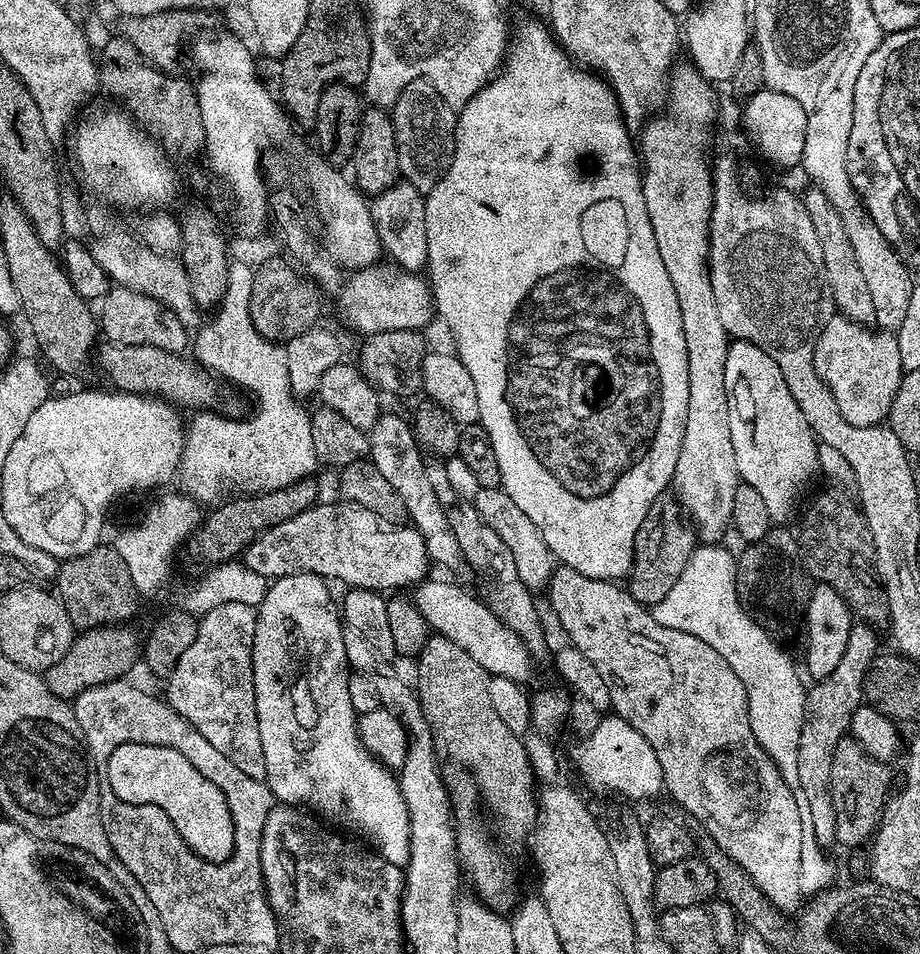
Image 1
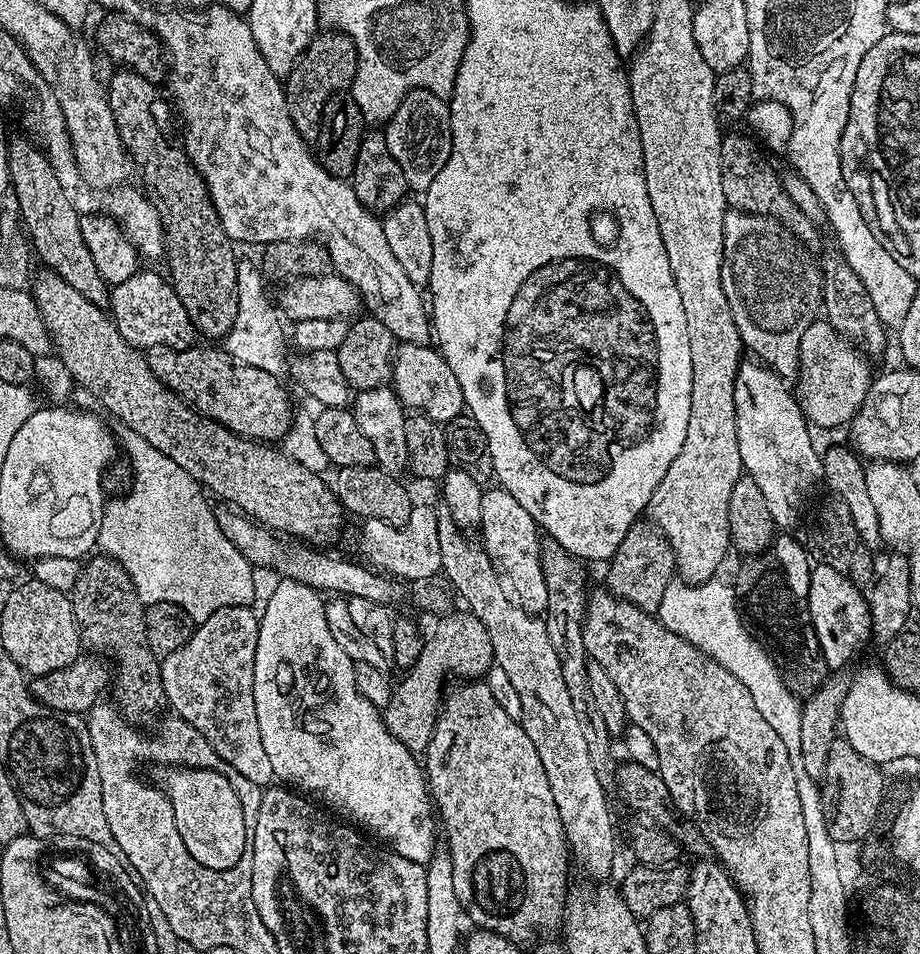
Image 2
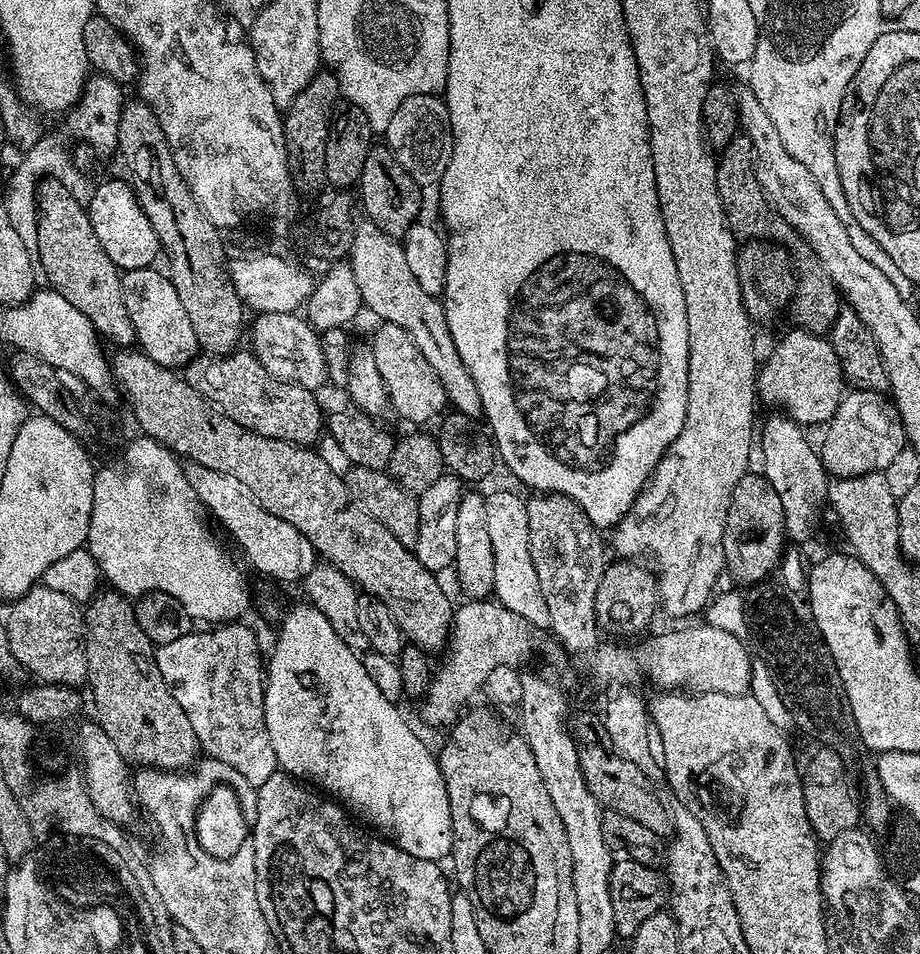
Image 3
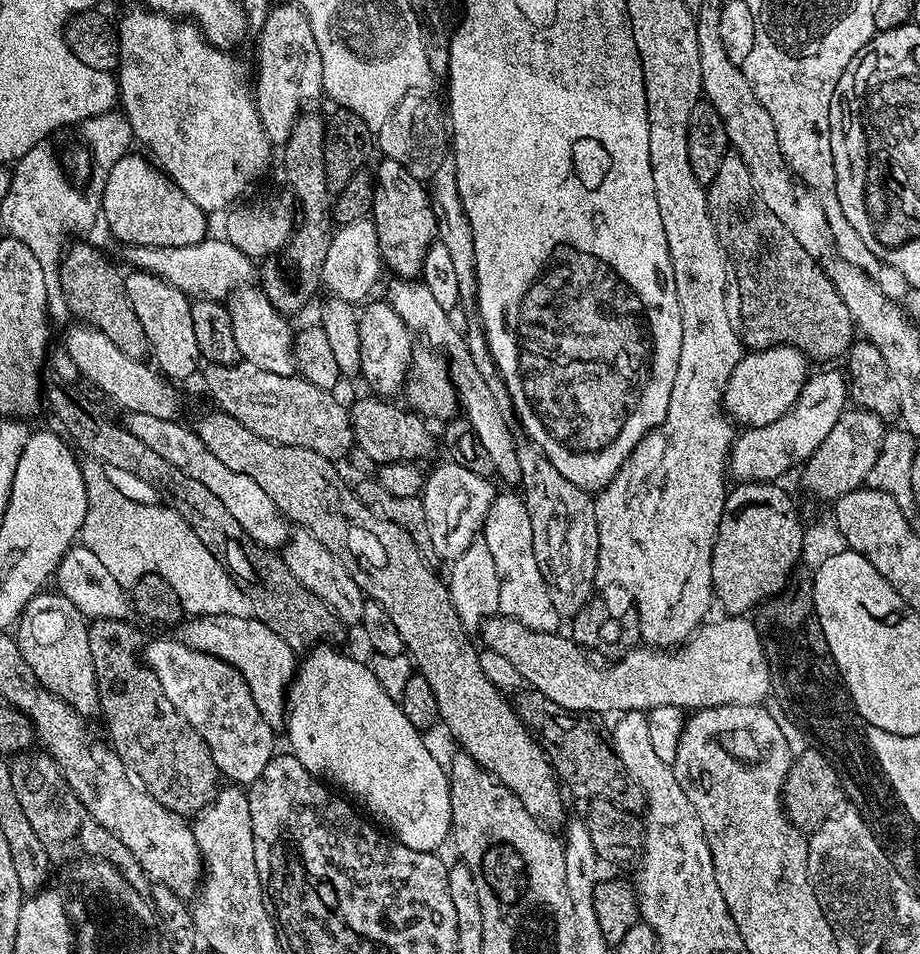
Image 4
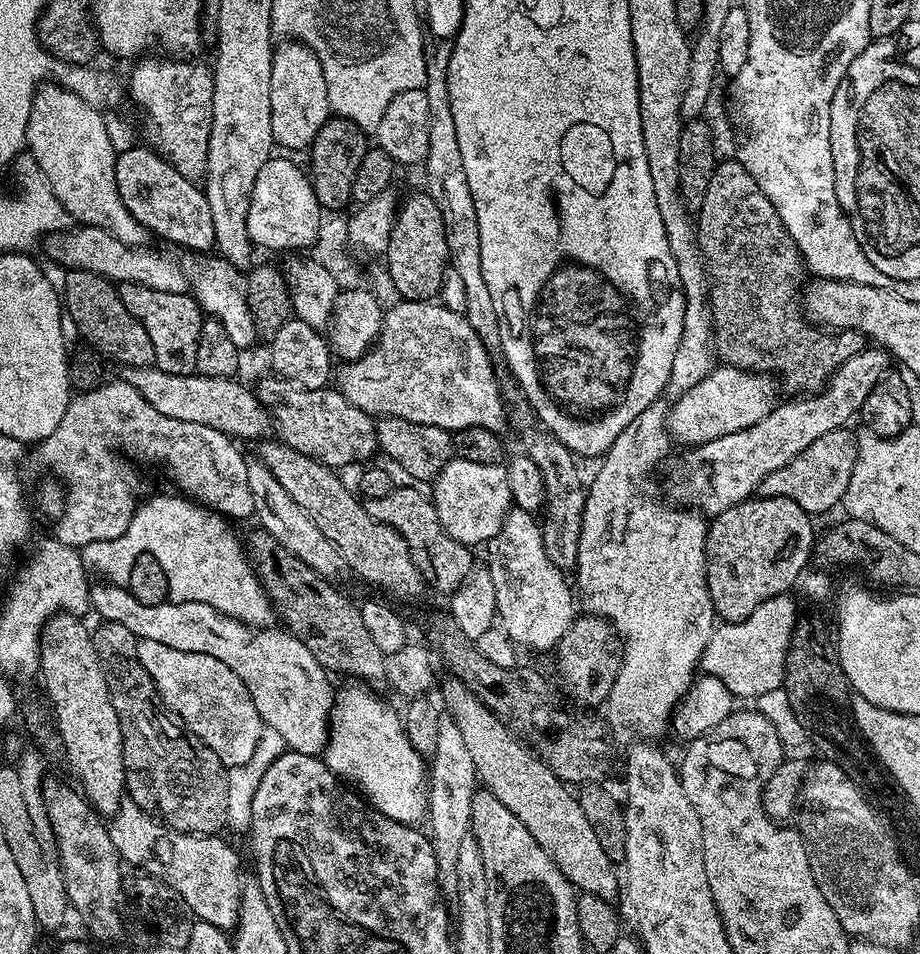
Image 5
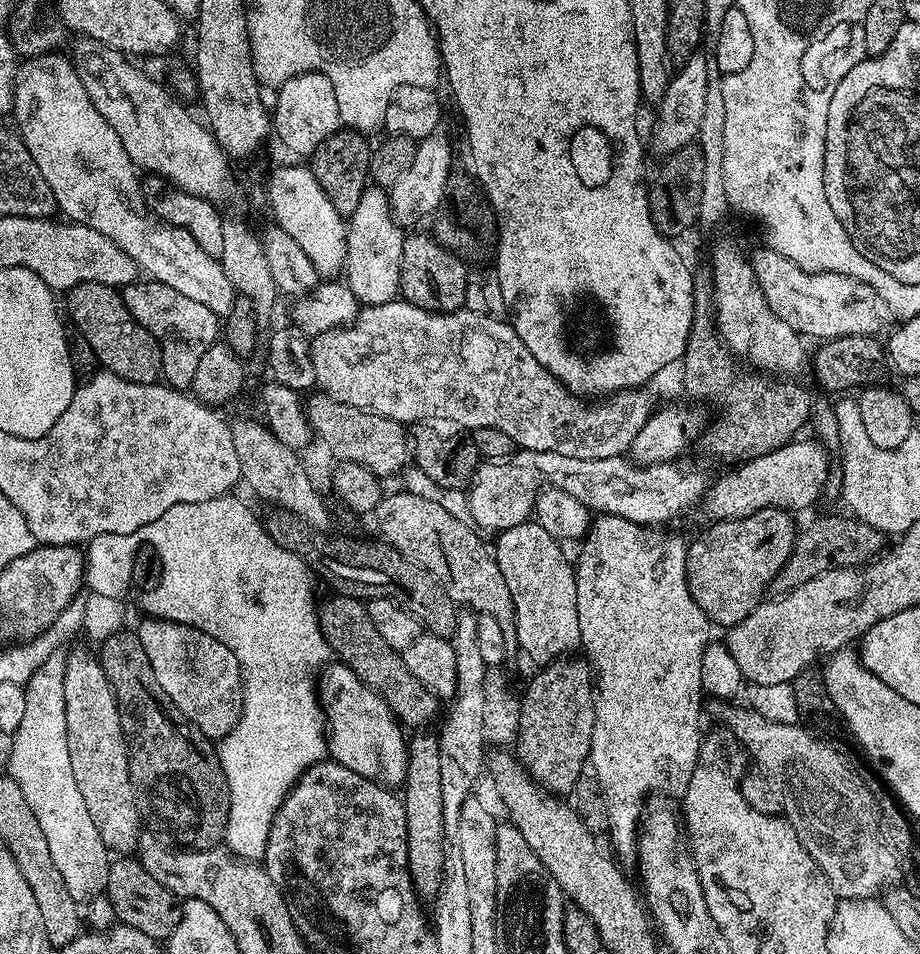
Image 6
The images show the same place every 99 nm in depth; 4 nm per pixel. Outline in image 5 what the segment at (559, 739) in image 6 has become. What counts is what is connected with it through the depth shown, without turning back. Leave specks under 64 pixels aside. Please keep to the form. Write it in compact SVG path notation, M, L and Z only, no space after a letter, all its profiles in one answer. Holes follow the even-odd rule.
M591 614L577 615L570 630L554 649L556 668L564 679L564 688L576 700L588 700L589 709L596 708L607 701L610 690L618 678L621 653L612 649L618 637L609 621Z

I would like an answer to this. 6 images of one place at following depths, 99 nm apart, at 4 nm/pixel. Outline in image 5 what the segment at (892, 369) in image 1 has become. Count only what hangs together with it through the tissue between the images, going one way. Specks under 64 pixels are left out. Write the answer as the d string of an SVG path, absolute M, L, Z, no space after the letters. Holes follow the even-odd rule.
M720 364L713 367L712 373L702 378L698 386L675 397L668 409L668 434L677 445L695 446L714 442L714 438L722 438L722 434L734 434L734 430L746 430L746 426L762 422L776 407L776 388L778 392L777 381L763 371Z

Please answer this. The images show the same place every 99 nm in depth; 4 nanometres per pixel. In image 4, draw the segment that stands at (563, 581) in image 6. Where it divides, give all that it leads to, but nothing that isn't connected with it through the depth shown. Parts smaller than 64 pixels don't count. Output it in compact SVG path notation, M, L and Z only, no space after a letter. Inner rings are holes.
M497 491L492 499L482 529L482 538L490 548L498 570L498 581L501 583L499 615L522 622L522 626L530 626L530 630L557 631L561 627L559 624L562 624L562 618L558 610L554 610L554 602L550 602L548 584L542 578L538 558L534 558L534 530L530 526L530 510L526 510L523 495L516 493L515 496L512 493L515 491L504 491L508 492Z

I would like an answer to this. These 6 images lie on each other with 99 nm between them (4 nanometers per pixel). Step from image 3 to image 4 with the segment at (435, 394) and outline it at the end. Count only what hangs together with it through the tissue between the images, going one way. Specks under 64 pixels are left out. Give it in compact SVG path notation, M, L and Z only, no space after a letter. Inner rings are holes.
M373 299L363 305L359 313L360 349L362 362L360 376L369 384L371 391L380 398L392 398L403 389L408 379L408 369L412 367L414 351L413 335L402 322L402 318L383 299Z

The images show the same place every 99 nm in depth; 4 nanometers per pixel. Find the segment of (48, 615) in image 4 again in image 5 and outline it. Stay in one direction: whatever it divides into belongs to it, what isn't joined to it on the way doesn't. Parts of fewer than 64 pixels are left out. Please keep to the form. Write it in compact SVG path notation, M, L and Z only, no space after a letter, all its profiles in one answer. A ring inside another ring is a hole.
M66 612L49 617L41 630L38 676L44 679L48 700L56 711L54 728L64 743L64 756L76 775L79 791L101 817L111 818L126 796L122 726L114 714L114 702L110 702L89 625L83 623L81 617Z

